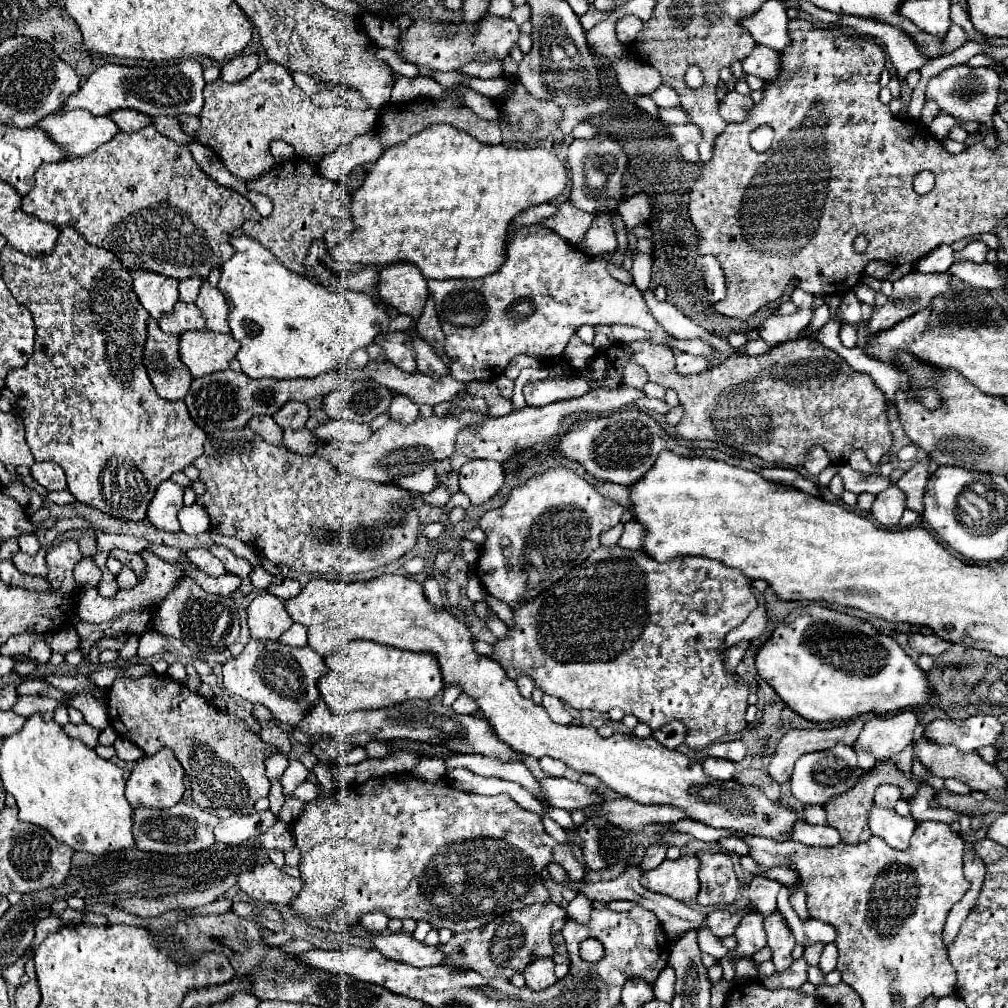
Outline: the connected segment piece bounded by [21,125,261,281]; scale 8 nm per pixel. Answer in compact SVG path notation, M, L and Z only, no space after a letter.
M153 125L131 135L117 133L87 157L45 163L35 171L35 185L23 197L21 209L59 229L71 225L85 235L87 243L117 255L127 271L145 269L177 281L189 277L205 279L211 269L221 267L233 255L233 247L229 245L231 233L249 219L261 219L255 205L245 195L209 179L195 163L191 163L187 147L167 139Z

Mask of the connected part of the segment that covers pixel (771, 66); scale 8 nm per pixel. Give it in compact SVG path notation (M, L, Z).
M755 47L755 51L751 51L751 55L747 55L747 59L741 61L743 73L751 73L761 77L763 81L771 81L779 75L779 55L775 51L771 51L769 47Z

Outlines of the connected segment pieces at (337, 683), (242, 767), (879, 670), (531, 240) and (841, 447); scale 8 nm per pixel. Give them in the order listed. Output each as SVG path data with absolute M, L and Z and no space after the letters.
M349 641L339 651L333 655L325 657L325 665L329 667L327 675L319 679L319 693L321 699L327 703L331 713L343 715L343 713L353 713L359 709L383 709L395 703L403 703L409 699L433 699L441 689L443 689L443 677L437 659L431 653L411 653L411 651L401 651L395 647L379 645L375 641Z
M149 673L143 677L119 677L107 691L107 713L111 727L153 755L161 747L175 751L193 789L193 799L201 807L249 809L257 799L269 795L269 779L263 759L277 753L263 743L257 733L239 721L229 723L229 713L221 713L209 699L191 691L185 683L165 679L169 675Z
M811 603L791 611L755 653L757 673L795 713L809 721L847 721L863 713L889 713L929 699L927 675L871 623Z
M541 225L515 227L507 241L507 261L501 271L481 279L449 279L449 281L427 281L429 293L435 301L437 317L445 333L449 355L451 377L469 383L474 380L488 380L505 371L513 357L525 353L533 357L557 357L567 347L571 335L581 325L633 325L645 331L657 327L655 317L647 309L639 289L635 285L623 285L613 279L607 271L607 261L597 261L583 251L571 247L555 231Z
M815 339L787 341L757 357L733 355L719 367L709 369L705 375L687 375L687 377L675 373L675 355L669 347L655 345L649 341L635 341L629 345L617 345L609 349L605 355L597 355L583 371L573 369L571 365L561 365L555 377L585 375L591 381L597 381L599 383L597 387L613 389L619 387L623 379L623 367L629 363L629 359L643 365L651 381L667 389L673 389L677 393L681 405L685 407L685 417L683 423L677 425L677 433L685 439L723 441L735 451L751 453L761 457L763 461L793 465L793 467L801 467L805 463L807 451L815 445L827 449L833 465L841 465L847 463L849 455L855 449L863 449L871 463L879 463L879 459L891 449L893 443L893 435L887 421L887 405L881 389L875 385L875 381L869 375L853 371L835 351L825 349Z

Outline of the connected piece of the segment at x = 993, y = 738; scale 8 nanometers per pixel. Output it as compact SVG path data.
M973 715L965 721L933 721L925 727L925 737L937 745L955 745L961 751L977 751L995 745L1003 725L991 715Z

